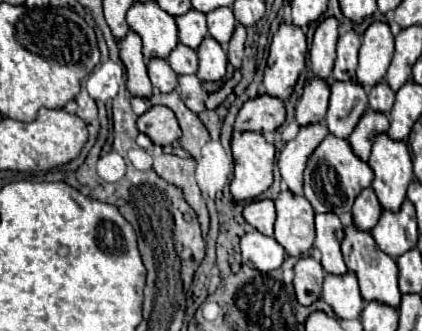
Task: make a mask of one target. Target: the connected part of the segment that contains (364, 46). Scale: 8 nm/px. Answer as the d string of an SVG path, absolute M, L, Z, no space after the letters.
M372 22L362 36L356 80L366 90L380 84L394 54L394 34L386 22Z

